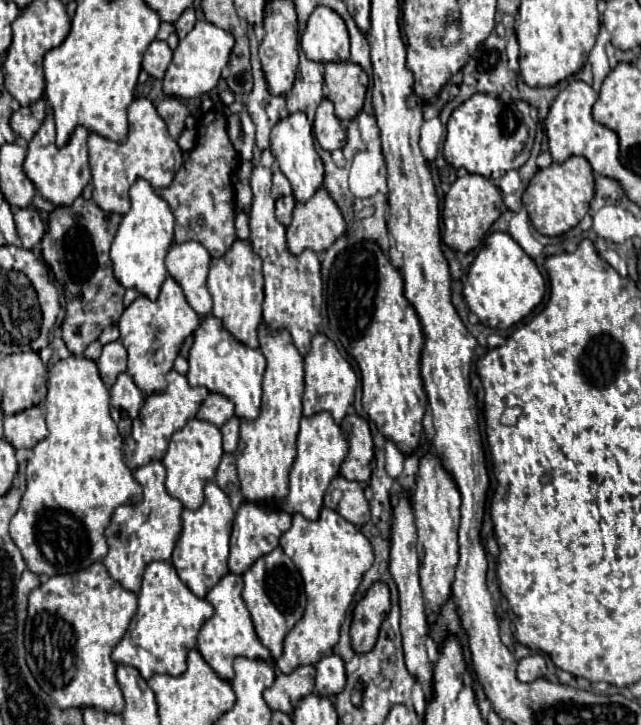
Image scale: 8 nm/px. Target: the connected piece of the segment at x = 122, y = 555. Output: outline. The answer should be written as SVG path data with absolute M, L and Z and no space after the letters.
M151 461L135 471L135 481L143 487L143 499L137 505L119 507L113 513L111 525L107 527L109 553L103 559L109 575L127 591L139 593L145 565L153 561L171 561L171 553L177 545L177 533L181 533L181 511L183 505L171 497L165 489L165 467L161 461Z

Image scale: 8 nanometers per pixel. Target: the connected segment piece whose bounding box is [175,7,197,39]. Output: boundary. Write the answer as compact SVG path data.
M189 7L189 9L185 9L183 11L183 15L177 19L177 23L175 23L175 31L177 31L177 35L179 35L179 39L183 39L191 29L193 29L193 25L195 25L195 9L193 7Z

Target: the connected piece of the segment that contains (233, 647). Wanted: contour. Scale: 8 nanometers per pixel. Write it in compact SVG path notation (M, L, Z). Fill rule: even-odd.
M225 575L205 597L213 607L215 607L215 615L201 627L199 637L197 637L197 651L201 653L201 657L209 663L209 667L225 681L233 679L233 659L235 657L249 657L249 659L263 659L263 661L271 661L271 653L269 649L265 649L253 629L249 611L241 599L241 591L243 591L243 581L239 575Z

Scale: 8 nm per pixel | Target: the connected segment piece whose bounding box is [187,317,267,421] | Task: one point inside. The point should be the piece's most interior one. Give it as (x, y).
(217, 362)

